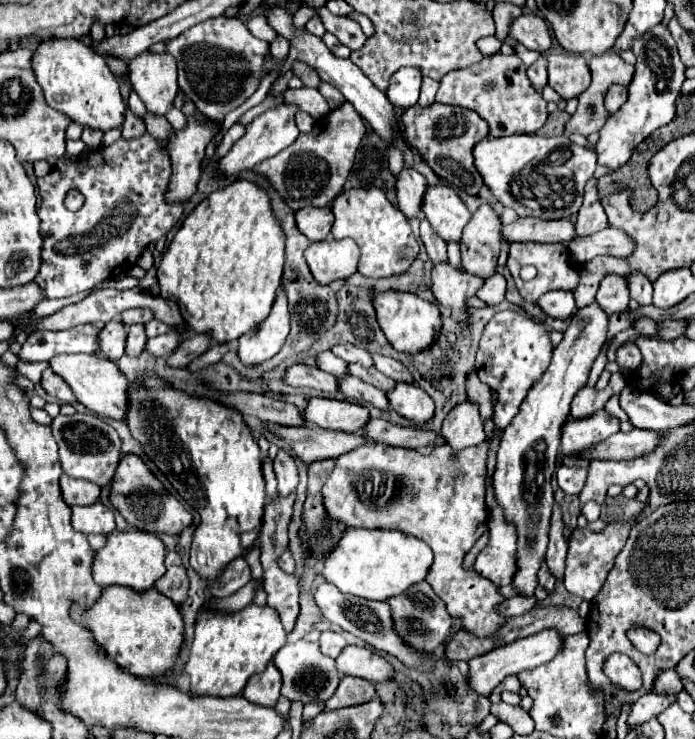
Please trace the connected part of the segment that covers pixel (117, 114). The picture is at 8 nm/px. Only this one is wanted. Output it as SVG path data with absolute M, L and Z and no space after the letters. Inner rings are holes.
M56 37L40 41L32 53L32 71L36 81L42 85L46 103L70 115L82 127L108 131L124 123L126 103L120 97L118 81L106 65L106 57L100 57L100 53L86 45L80 45L80 41Z

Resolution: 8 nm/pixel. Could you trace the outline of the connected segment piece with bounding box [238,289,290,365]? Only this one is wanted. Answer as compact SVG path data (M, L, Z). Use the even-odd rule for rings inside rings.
M280 289L272 305L272 313L264 319L264 325L240 337L238 355L246 365L258 365L274 357L282 349L288 333L290 333L288 299L284 297L284 289Z

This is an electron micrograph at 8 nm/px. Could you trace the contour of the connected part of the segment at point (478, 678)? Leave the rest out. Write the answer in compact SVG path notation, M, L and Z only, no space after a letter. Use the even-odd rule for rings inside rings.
M544 629L544 631L534 633L534 635L530 635L530 637L516 639L516 641L512 641L512 643L508 643L508 645L500 645L500 647L496 647L496 649L492 649L490 653L480 655L480 657L474 657L474 659L470 661L470 679L468 679L468 685L470 685L476 693L488 697L488 695L492 693L492 689L498 687L498 685L504 681L506 675L520 673L522 669L534 669L534 667L538 667L538 665L542 665L542 663L552 661L552 657L554 657L556 653L560 653L562 645L564 645L564 635L562 635L558 629Z

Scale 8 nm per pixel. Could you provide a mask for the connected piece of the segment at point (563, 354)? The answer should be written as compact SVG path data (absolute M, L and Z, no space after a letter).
M596 301L574 313L568 329L564 331L564 339L554 347L552 363L544 371L544 377L532 385L524 405L520 405L520 413L512 419L512 425L504 429L500 439L494 489L498 505L506 513L506 521L518 531L518 571L512 585L516 585L520 595L532 595L538 587L536 573L548 547L548 525L554 505L550 479L556 467L562 425L570 413L572 397L586 385L592 363L606 341L606 327L608 315Z

